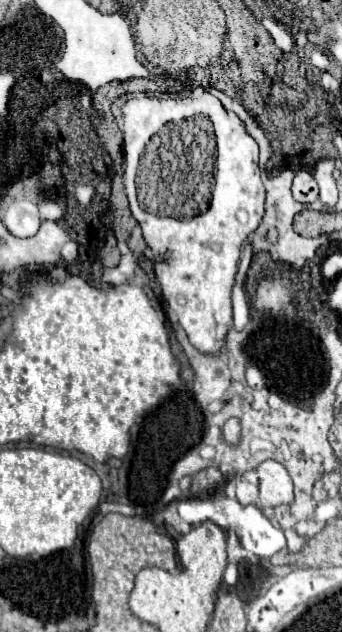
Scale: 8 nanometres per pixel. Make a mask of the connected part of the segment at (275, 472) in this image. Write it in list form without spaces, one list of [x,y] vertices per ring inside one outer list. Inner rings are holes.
[[[264,461],[258,469],[238,473],[236,481],[236,497],[244,505],[256,505],[262,511],[272,509],[276,505],[292,503],[292,479],[284,465],[278,461]]]

